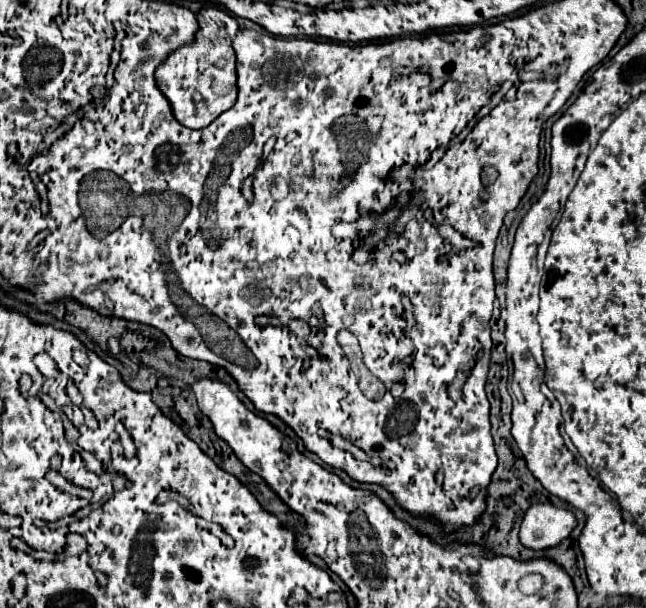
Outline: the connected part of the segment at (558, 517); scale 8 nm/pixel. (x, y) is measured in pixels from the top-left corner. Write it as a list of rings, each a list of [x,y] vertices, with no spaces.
[[[536,504],[528,508],[522,520],[520,542],[532,550],[544,550],[560,544],[574,526],[576,518],[572,512],[552,504]]]

